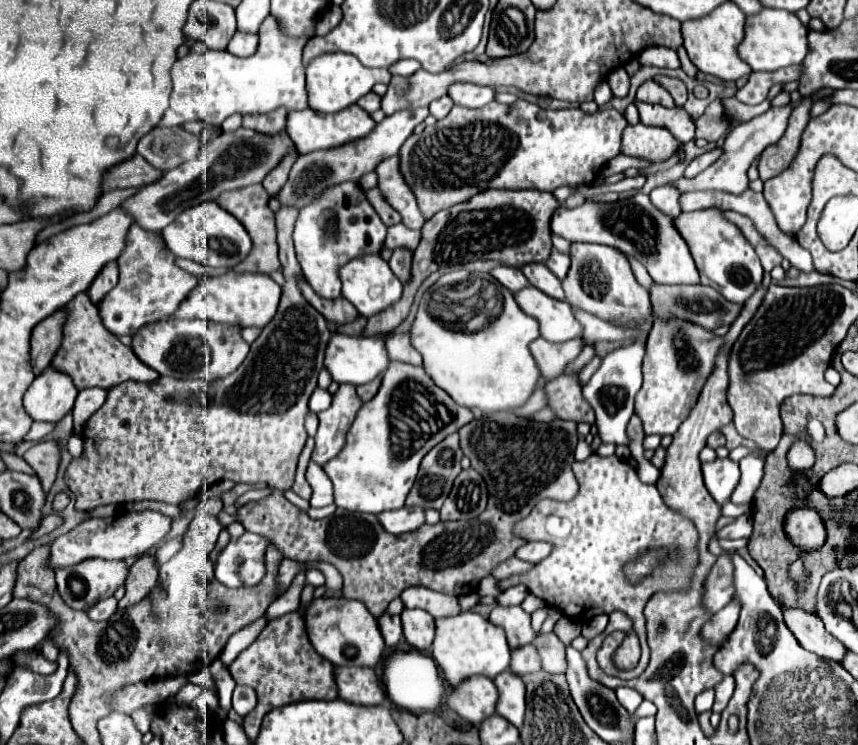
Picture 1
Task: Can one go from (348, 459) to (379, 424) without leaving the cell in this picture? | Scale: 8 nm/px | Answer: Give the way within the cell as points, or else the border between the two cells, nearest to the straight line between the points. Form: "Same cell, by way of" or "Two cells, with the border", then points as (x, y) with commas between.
Same cell, by way of (367, 443)

